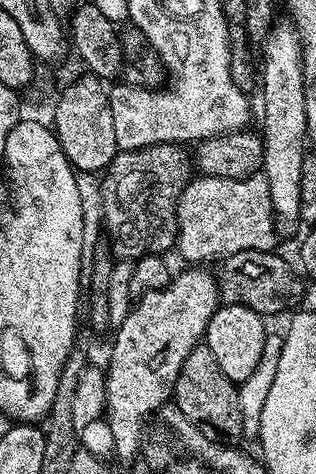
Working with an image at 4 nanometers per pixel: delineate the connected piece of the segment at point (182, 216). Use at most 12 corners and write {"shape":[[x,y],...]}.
{"shape":[[262,174],[190,179],[175,247],[215,261],[278,243]]}

